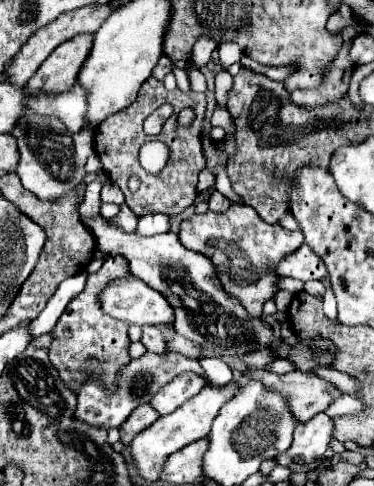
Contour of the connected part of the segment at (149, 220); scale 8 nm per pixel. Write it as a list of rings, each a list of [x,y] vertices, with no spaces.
[[[147,214],[143,218],[139,218],[139,224],[137,224],[137,234],[139,236],[155,236],[155,234],[161,234],[161,232],[167,232],[169,230],[169,218],[163,216],[163,214]]]

